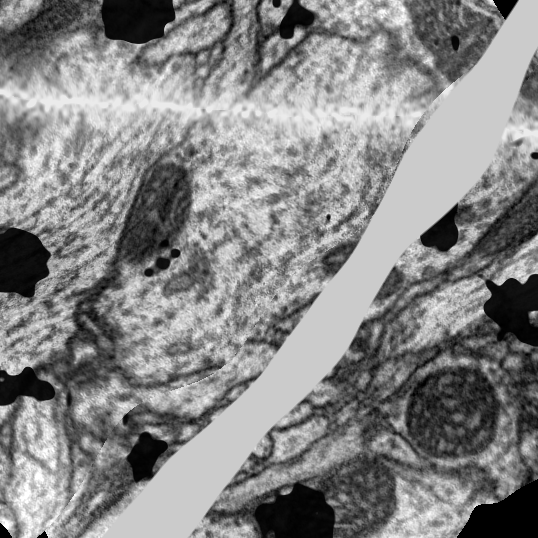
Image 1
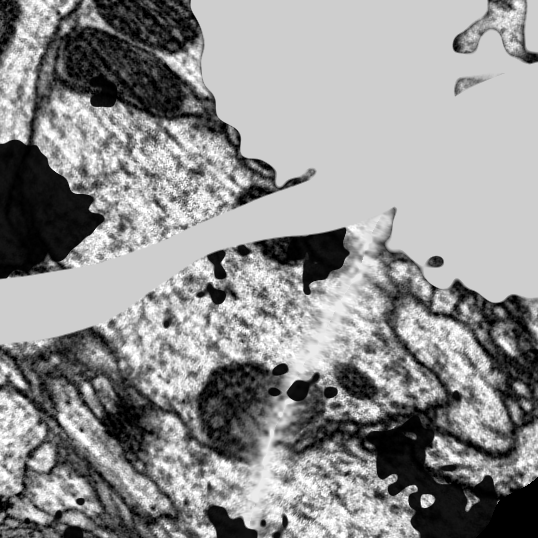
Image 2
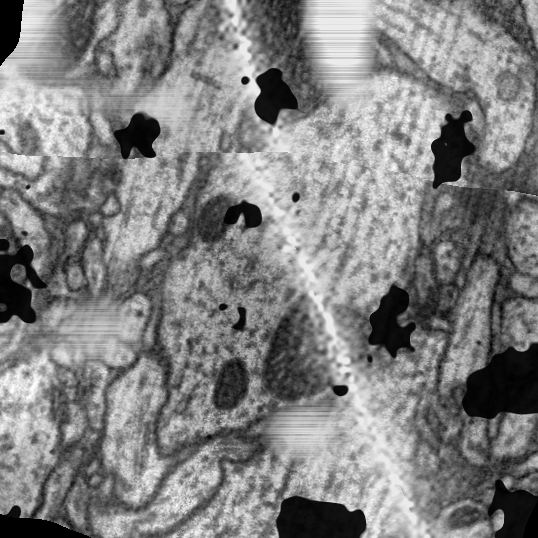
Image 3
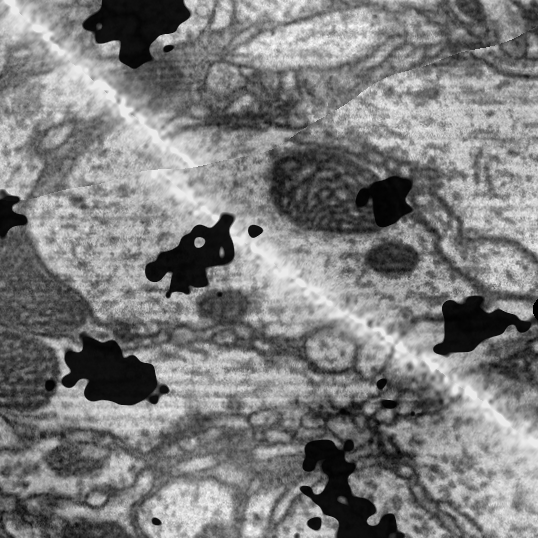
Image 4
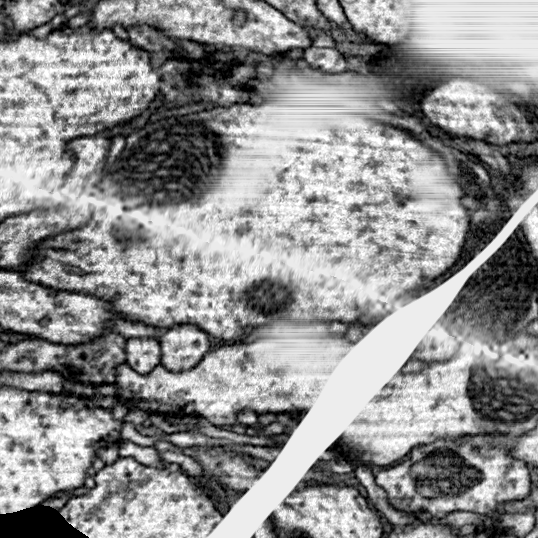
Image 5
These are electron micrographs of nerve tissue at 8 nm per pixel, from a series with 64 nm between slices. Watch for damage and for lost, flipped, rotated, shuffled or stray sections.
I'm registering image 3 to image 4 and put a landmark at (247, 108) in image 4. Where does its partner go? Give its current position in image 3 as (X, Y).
(422, 279)

